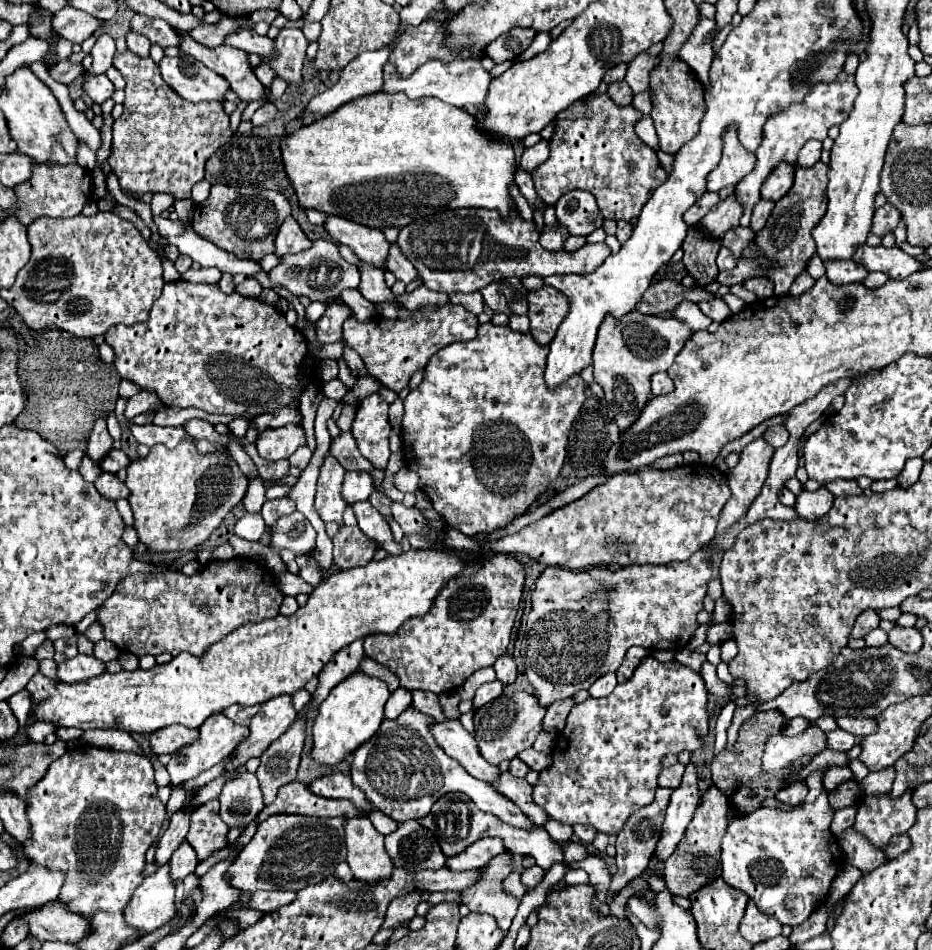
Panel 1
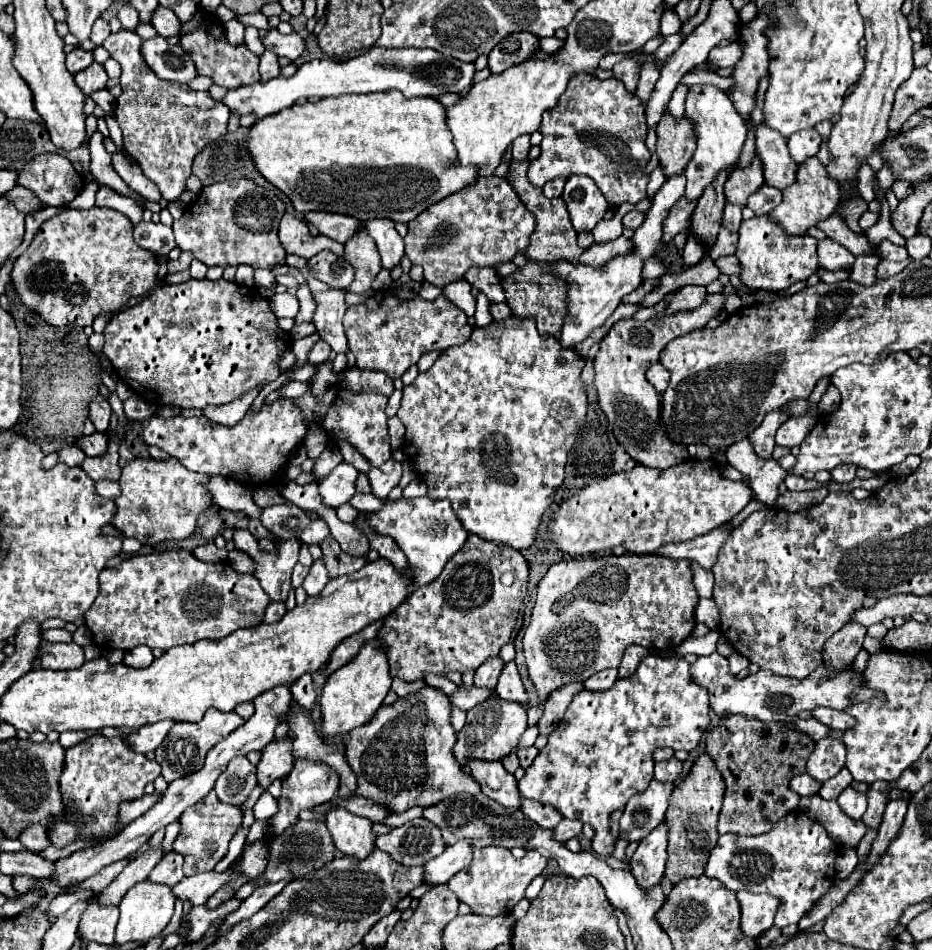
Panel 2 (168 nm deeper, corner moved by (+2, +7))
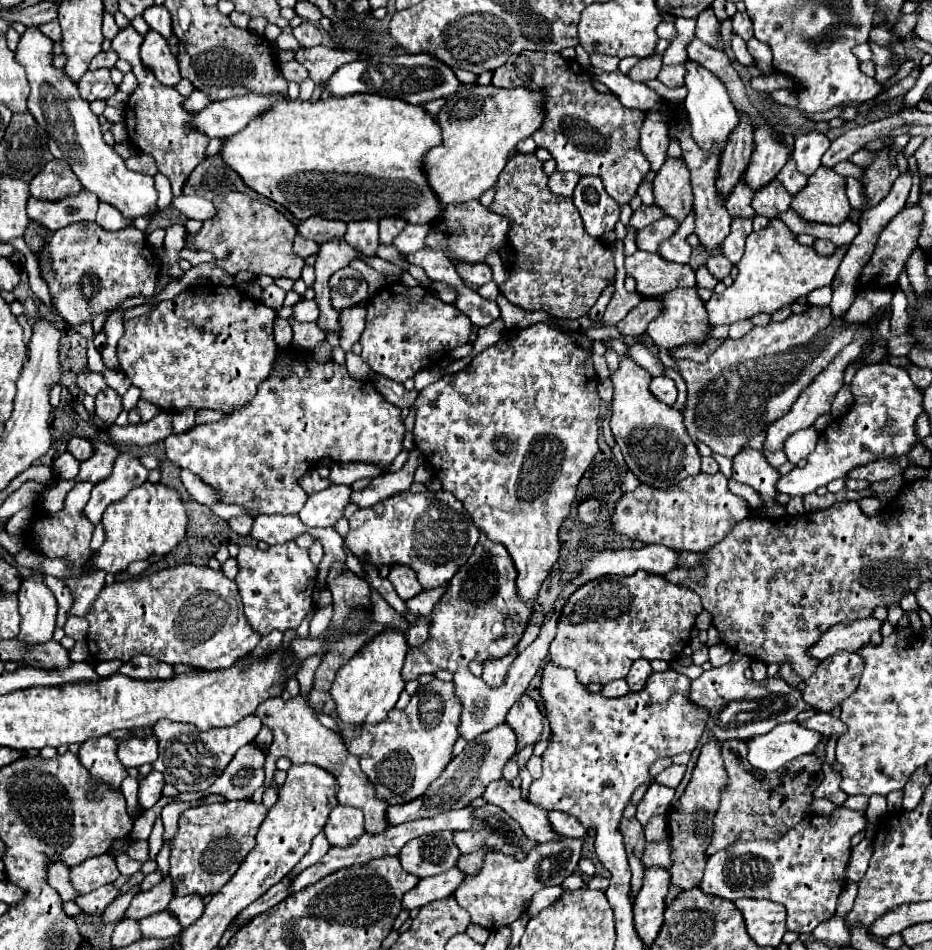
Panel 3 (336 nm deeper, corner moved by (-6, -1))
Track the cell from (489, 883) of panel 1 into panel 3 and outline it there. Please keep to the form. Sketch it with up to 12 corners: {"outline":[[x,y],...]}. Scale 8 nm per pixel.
{"outline":[[583,839],[549,841],[523,861],[487,855],[455,901],[471,923],[511,925],[539,889],[563,883]]}

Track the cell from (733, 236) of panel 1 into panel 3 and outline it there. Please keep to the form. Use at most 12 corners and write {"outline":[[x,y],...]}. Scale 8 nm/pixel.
{"outline":[[745,175],[727,197],[731,217],[755,217]]}

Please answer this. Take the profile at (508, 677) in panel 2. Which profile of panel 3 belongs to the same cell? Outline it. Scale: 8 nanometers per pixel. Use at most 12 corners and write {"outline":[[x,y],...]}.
{"outline":[[523,695],[507,713],[517,751],[539,741],[537,703]]}

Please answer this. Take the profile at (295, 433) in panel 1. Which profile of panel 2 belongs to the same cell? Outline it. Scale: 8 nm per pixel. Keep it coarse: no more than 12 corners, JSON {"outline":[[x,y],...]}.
{"outline":[[333,385],[235,427],[151,417],[147,445],[189,471],[273,479],[307,423],[373,467],[391,459],[387,397]]}

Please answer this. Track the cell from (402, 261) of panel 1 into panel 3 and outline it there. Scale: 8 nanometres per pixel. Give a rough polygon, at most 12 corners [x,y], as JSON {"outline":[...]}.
{"outline":[[403,217],[379,219],[381,243],[393,239],[405,227]]}

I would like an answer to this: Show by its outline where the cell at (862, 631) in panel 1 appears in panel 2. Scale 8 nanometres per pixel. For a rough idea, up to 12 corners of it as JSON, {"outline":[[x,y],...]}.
{"outline":[[843,625],[825,647],[825,663],[853,663],[863,625]]}

